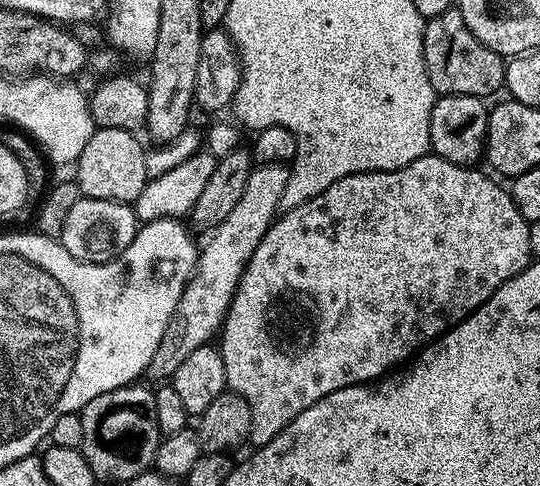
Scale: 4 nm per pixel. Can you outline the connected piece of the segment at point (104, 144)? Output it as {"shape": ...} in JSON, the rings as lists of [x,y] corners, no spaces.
{"shape":[[[97,127],[90,142],[82,150],[80,159],[75,161],[75,183],[80,185],[81,193],[90,198],[117,200],[132,204],[142,194],[150,179],[148,164],[144,161],[144,148],[135,140],[133,133],[126,128]]]}

